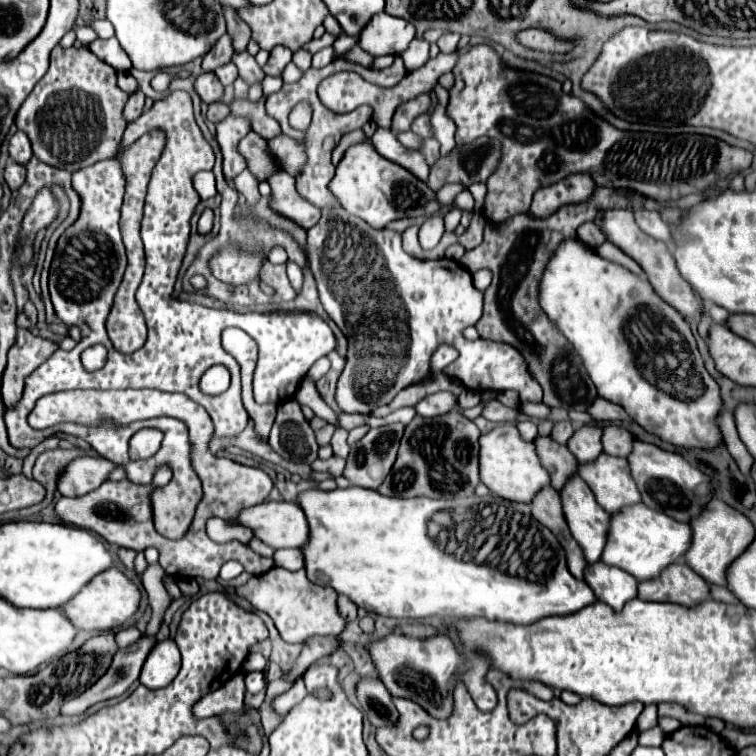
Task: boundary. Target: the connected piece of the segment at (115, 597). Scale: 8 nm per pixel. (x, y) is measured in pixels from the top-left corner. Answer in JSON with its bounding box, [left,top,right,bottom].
[61,568,141,632]

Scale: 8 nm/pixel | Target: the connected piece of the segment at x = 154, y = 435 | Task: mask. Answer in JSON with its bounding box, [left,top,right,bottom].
[129,428,163,460]

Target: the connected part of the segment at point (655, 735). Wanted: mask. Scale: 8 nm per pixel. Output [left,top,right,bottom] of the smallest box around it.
[639,726,665,746]

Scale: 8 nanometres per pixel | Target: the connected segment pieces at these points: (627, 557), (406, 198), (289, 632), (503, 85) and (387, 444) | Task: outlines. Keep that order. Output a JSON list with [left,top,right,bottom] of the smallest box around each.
[[603,506,691,582],[329,142,443,228],[237,568,347,644],[447,44,753,222],[343,424,403,488]]

